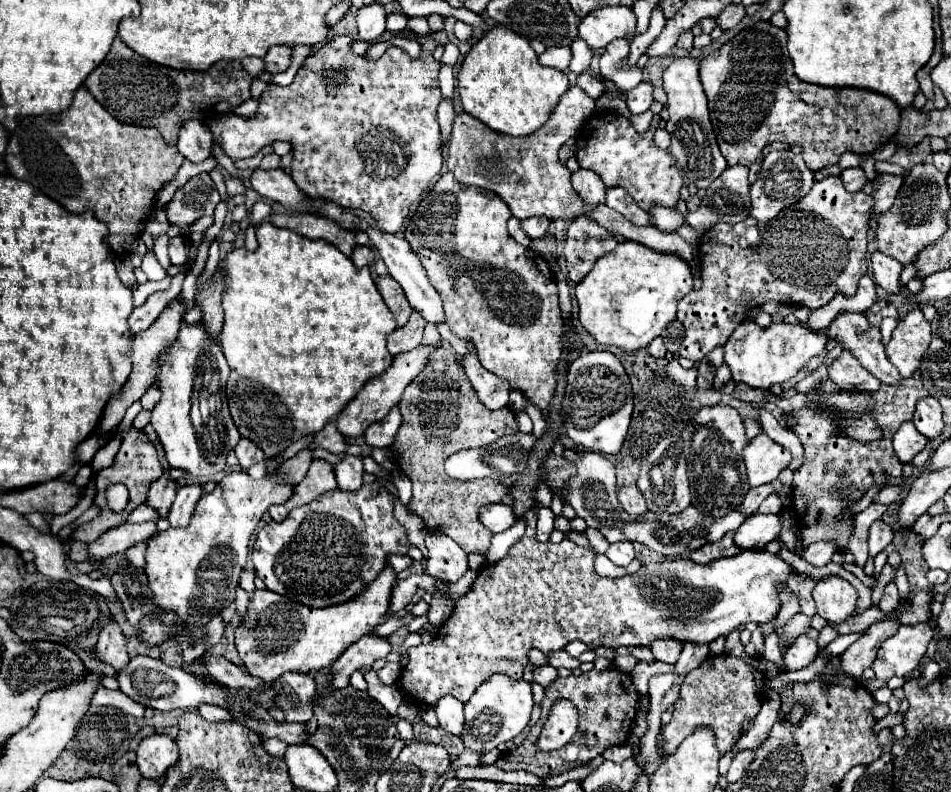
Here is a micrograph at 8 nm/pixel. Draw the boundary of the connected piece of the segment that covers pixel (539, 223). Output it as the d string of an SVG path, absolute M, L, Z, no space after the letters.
M529 217L527 221L521 221L521 227L529 239L541 239L549 231L549 219L547 217Z

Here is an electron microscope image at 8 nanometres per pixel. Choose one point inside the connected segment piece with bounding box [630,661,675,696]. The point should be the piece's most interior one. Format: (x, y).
(642, 672)

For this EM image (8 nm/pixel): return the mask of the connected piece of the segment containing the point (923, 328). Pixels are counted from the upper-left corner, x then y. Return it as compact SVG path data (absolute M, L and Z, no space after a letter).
M913 307L895 327L887 349L889 361L899 369L901 379L913 375L919 367L923 353L929 349L931 341L931 327L929 321L923 317L919 307Z

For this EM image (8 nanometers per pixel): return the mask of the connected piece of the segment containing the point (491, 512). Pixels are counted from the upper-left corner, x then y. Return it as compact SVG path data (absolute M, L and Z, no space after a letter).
M497 503L497 505L485 505L479 513L479 519L481 523L491 529L493 533L501 533L505 529L509 529L511 525L515 525L515 513L509 505L503 505L503 503Z

